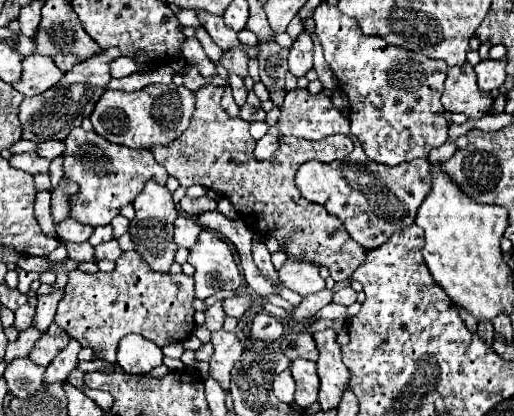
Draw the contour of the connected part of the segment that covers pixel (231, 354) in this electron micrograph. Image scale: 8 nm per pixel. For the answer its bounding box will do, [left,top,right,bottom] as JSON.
[209,330,244,394]

